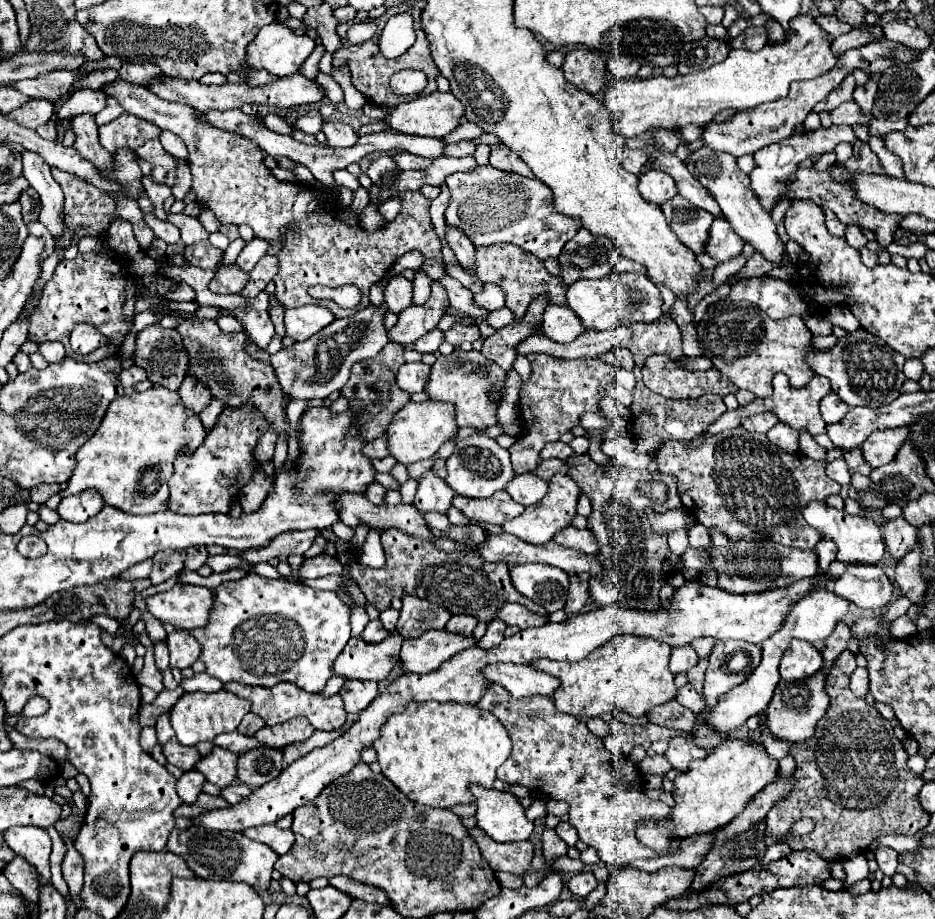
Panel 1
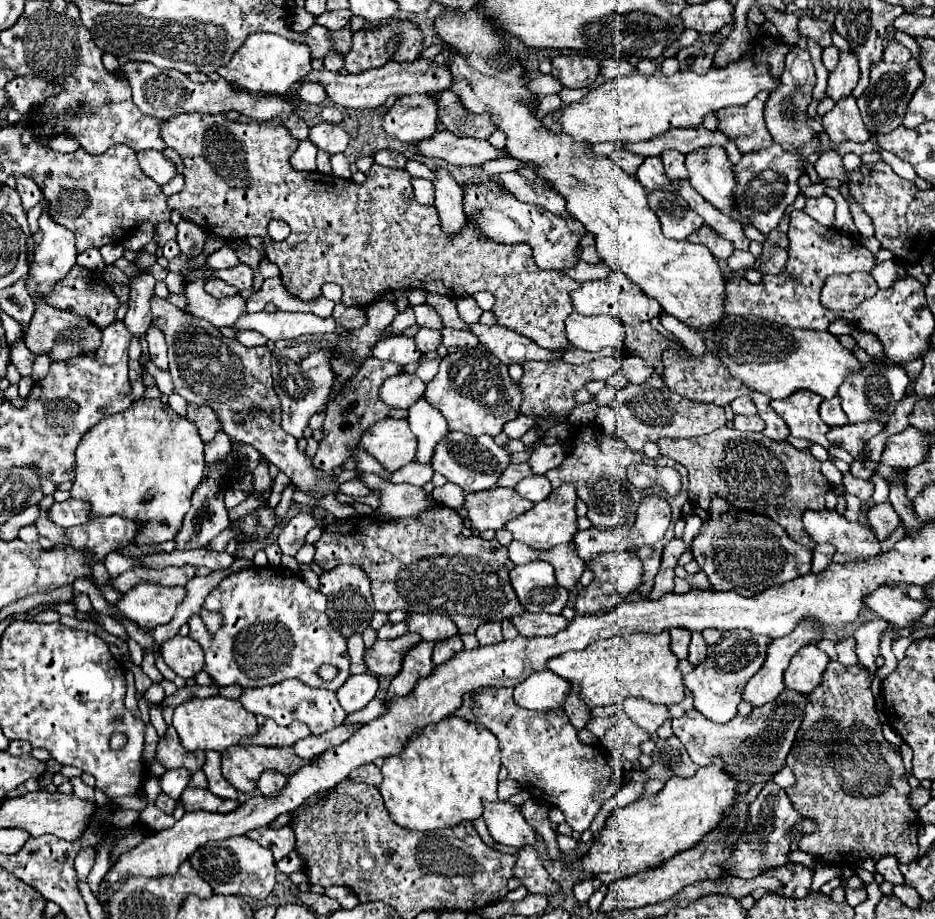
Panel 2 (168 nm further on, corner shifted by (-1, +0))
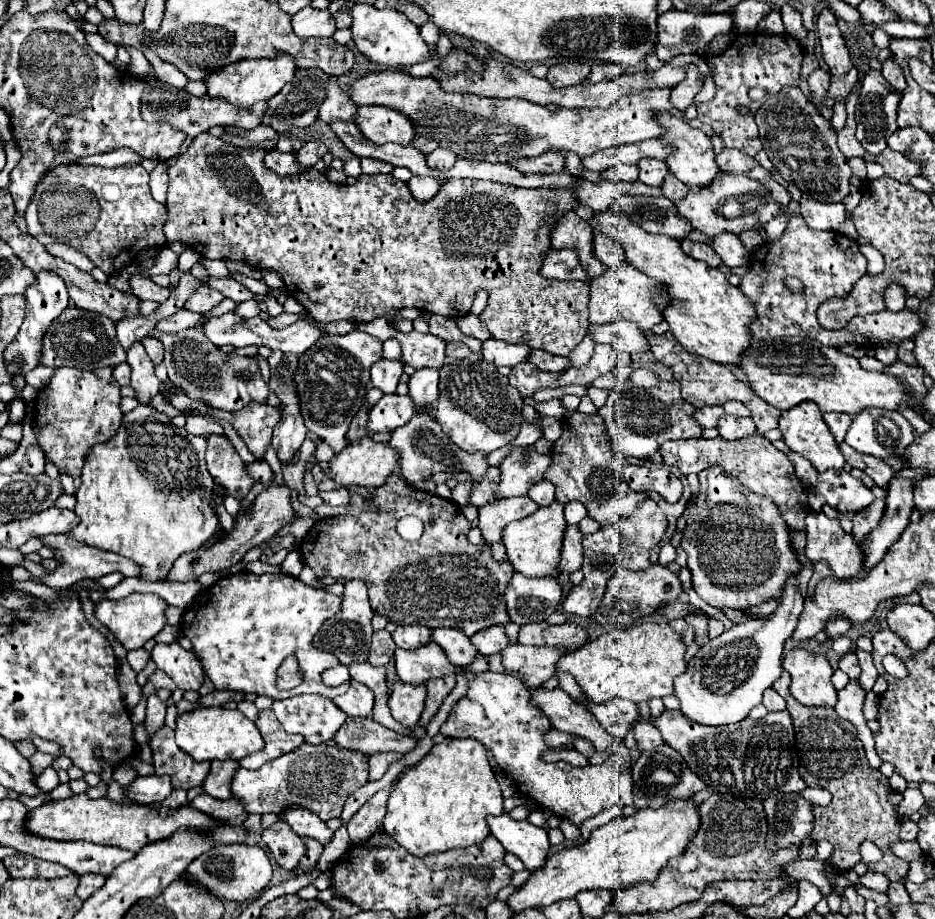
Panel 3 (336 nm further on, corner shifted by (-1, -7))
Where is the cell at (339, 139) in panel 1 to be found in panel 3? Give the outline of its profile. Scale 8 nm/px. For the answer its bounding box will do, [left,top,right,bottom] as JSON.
[295,141,327,167]

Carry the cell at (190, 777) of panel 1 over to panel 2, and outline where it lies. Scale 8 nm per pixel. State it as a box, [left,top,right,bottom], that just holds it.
[161,768,191,800]

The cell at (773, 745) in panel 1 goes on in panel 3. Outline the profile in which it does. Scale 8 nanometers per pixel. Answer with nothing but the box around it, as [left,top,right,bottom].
[801,787,831,805]

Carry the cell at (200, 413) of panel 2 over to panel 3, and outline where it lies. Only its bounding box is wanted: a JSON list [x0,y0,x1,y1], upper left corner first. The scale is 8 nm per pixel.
[205,435,255,499]

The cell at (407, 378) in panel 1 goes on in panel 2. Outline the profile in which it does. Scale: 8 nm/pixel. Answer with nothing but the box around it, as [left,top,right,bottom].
[381,372,425,408]

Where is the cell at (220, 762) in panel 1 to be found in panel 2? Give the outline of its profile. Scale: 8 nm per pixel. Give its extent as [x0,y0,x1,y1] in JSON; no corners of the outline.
[223,744,309,792]

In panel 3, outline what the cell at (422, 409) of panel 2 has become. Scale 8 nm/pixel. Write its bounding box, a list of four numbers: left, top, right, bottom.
[409,367,439,411]

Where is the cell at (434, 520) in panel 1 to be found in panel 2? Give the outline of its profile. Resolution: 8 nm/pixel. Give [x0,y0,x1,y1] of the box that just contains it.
[361,474,437,518]

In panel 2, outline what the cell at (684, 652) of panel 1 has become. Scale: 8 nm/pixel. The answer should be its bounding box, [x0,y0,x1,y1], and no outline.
[669,628,691,660]

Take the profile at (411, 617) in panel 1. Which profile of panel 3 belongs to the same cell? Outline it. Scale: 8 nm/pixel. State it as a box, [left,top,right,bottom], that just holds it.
[433,629,479,667]

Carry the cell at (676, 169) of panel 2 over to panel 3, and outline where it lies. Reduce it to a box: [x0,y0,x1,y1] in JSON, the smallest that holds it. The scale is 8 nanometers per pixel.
[661,175,689,205]

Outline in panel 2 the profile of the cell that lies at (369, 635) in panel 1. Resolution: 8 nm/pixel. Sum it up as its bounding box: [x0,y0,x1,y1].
[377,622,407,640]

